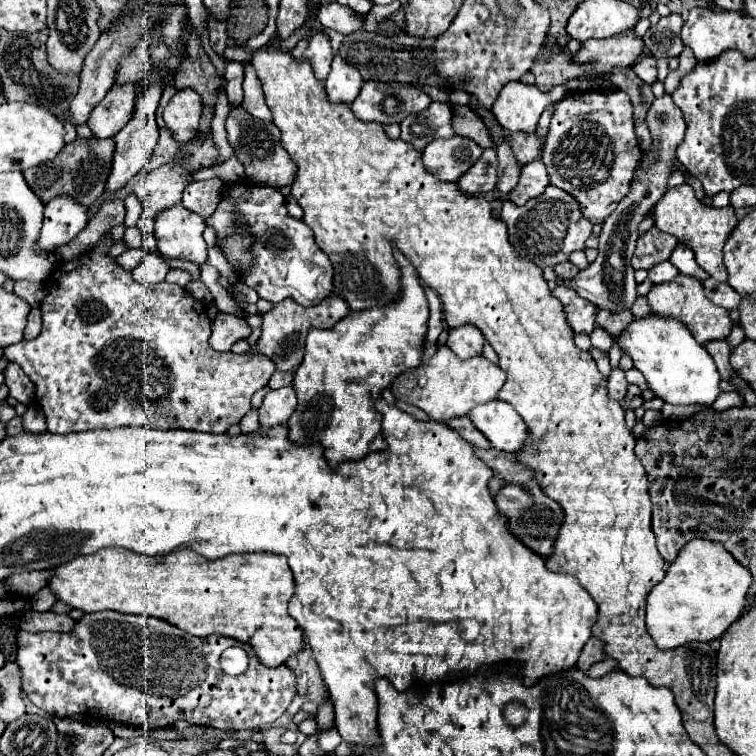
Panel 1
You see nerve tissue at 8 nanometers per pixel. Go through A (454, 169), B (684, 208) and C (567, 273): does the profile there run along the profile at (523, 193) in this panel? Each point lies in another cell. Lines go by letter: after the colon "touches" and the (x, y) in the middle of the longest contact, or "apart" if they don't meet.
A: apart
B: apart
C: apart

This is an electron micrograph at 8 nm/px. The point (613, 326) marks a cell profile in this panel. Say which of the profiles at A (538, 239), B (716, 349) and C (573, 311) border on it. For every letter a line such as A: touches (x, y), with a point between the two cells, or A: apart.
A: apart
B: apart
C: touches (595, 317)

